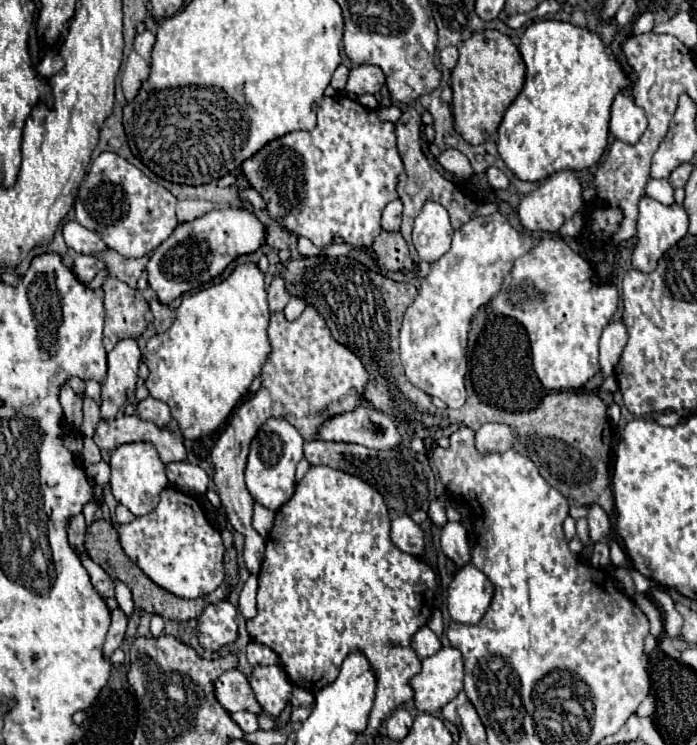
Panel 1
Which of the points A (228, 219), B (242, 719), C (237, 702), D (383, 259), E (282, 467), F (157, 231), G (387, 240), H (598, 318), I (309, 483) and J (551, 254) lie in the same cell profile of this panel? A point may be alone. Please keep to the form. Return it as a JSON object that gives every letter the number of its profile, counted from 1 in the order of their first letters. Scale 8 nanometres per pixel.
{"A":1,"B":2,"C":3,"D":4,"E":5,"F":6,"G":4,"H":7,"I":8,"J":7}

